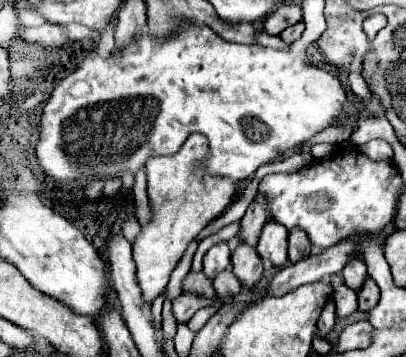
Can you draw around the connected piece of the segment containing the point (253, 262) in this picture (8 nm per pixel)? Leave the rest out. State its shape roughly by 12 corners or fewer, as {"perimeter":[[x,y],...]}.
{"perimeter":[[239,244],[231,254],[241,286],[255,288],[263,262],[253,246]]}

